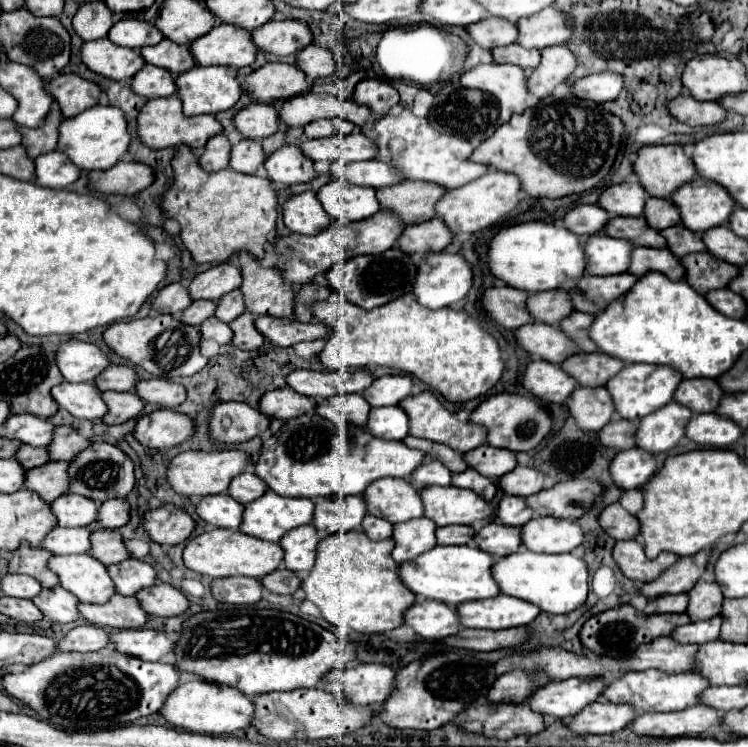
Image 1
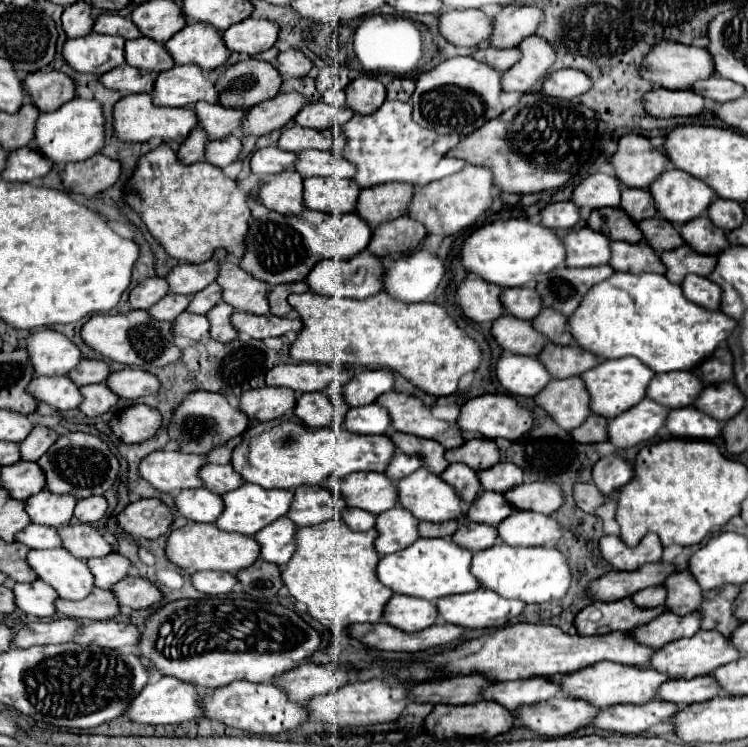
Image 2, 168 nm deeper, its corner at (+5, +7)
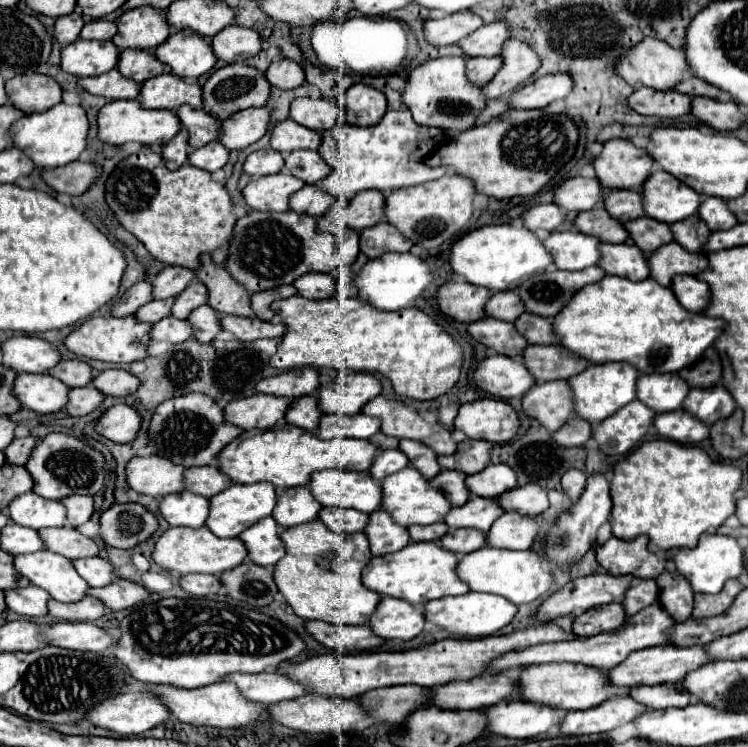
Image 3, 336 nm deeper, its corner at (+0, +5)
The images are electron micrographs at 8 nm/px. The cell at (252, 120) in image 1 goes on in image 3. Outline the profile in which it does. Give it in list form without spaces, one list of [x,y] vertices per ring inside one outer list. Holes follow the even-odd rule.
[[[183,105],[177,109],[177,117],[179,123],[189,131],[191,147],[203,147],[209,141],[215,141],[221,133],[221,121],[217,121],[209,113],[203,113],[203,109],[191,109],[189,105]]]

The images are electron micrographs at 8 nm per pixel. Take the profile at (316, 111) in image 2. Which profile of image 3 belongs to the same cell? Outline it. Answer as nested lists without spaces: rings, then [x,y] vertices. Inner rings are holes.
[[[297,97],[291,103],[289,111],[291,119],[299,125],[313,129],[313,131],[325,131],[337,125],[341,117],[341,107],[337,103],[329,103],[325,99],[311,99],[311,97]]]

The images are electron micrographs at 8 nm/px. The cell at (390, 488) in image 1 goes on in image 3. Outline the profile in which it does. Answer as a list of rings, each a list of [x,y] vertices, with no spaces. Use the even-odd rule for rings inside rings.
[[[325,469],[313,473],[307,487],[323,507],[353,507],[373,513],[381,505],[381,487],[369,473]]]

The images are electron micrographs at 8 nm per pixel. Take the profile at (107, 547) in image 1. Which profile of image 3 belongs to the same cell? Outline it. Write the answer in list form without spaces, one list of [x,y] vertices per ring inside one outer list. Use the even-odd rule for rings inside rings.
[[[51,527],[51,529],[39,529],[37,531],[45,549],[57,555],[63,555],[67,559],[81,559],[81,557],[95,557],[99,553],[99,547],[93,539],[81,535],[73,527]]]

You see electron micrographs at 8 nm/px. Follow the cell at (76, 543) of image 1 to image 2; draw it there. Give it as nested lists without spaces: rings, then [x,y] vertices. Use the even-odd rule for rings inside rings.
[[[28,525],[16,535],[16,541],[28,545],[30,549],[54,549],[62,547],[62,539],[56,527],[42,527],[42,525]]]

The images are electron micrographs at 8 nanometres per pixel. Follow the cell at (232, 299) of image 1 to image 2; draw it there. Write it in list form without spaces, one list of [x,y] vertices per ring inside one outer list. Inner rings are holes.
[[[210,283],[206,289],[198,291],[198,293],[192,297],[188,311],[190,311],[190,313],[206,315],[218,301],[222,301],[222,287],[218,287],[218,283]]]

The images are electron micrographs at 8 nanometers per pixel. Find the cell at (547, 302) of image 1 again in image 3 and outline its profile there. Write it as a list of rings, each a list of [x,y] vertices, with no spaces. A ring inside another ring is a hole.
[[[501,291],[489,297],[485,303],[485,317],[495,317],[501,321],[515,321],[525,311],[519,295],[515,291]]]

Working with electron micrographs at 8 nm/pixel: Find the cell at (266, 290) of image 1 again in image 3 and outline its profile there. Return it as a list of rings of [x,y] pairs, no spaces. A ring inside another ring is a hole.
[[[209,255],[201,257],[199,279],[209,291],[207,305],[219,315],[253,317],[251,295],[241,285],[237,285],[237,281],[233,281],[233,277],[223,267],[217,267]]]

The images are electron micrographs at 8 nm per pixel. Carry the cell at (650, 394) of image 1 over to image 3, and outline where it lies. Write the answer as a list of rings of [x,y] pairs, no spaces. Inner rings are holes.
[[[627,363],[589,365],[583,373],[567,379],[567,383],[571,385],[573,397],[575,397],[575,413],[591,425],[601,423],[603,419],[607,419],[609,415],[613,415],[623,405],[627,405],[635,399],[637,377],[639,377],[639,371],[633,365],[627,365]]]

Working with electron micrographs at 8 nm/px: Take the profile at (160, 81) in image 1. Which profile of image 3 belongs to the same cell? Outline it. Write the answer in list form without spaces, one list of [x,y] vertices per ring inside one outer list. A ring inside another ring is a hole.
[[[117,69],[97,77],[83,77],[77,81],[79,87],[89,91],[91,95],[101,95],[105,99],[137,99],[139,97],[139,83],[125,79]]]

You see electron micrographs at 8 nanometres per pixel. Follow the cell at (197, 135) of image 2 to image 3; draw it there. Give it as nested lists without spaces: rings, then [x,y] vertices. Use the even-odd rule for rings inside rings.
[[[181,129],[181,133],[177,133],[169,143],[161,147],[161,157],[169,169],[179,169],[183,163],[187,163],[187,157],[191,153],[187,139],[189,139],[187,129]]]

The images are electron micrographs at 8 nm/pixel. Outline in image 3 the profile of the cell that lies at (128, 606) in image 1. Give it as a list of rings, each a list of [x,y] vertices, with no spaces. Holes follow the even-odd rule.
[[[83,597],[77,603],[61,603],[49,599],[49,615],[61,621],[95,621],[105,613],[105,607],[95,597]]]

